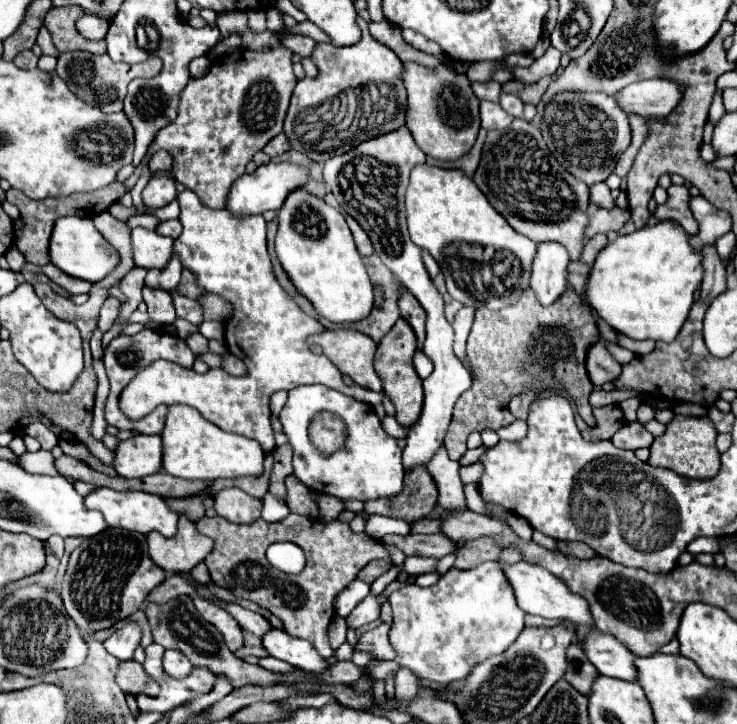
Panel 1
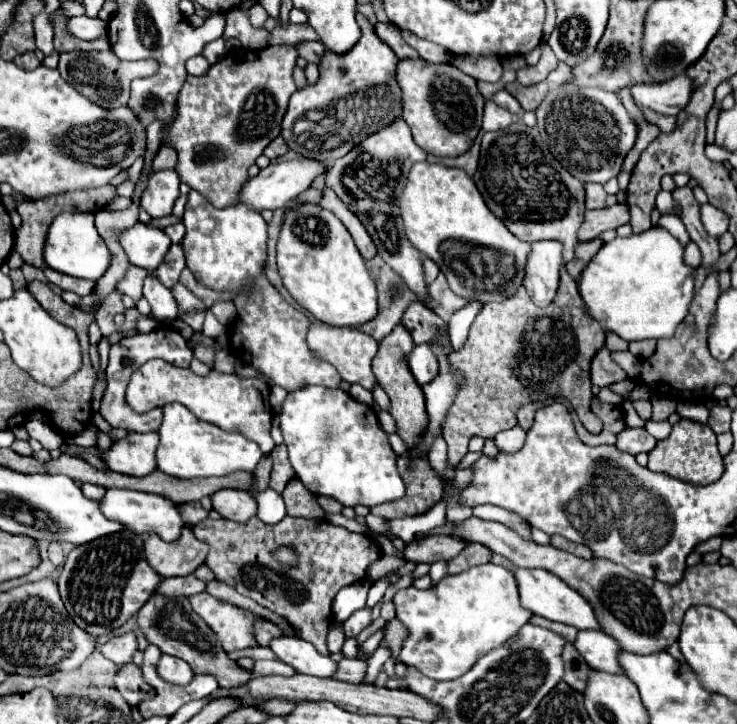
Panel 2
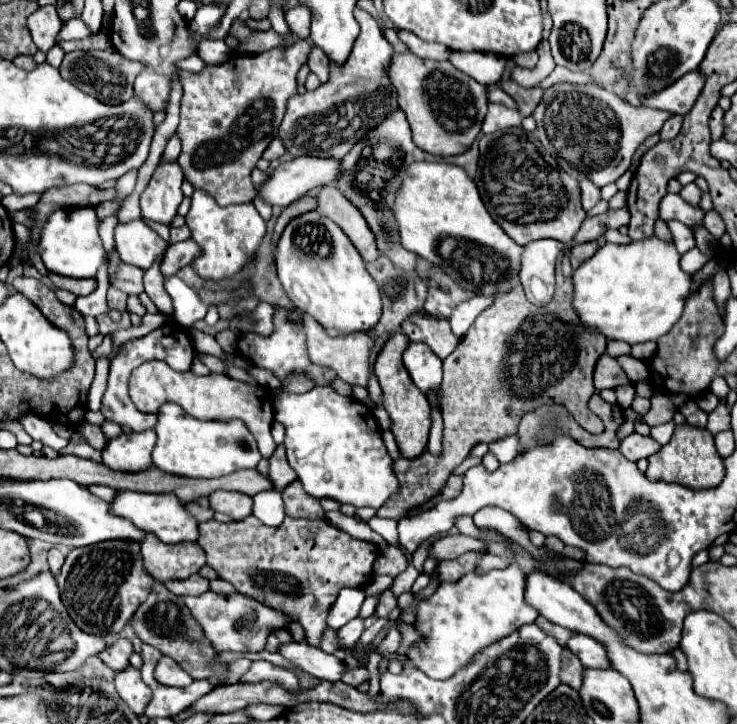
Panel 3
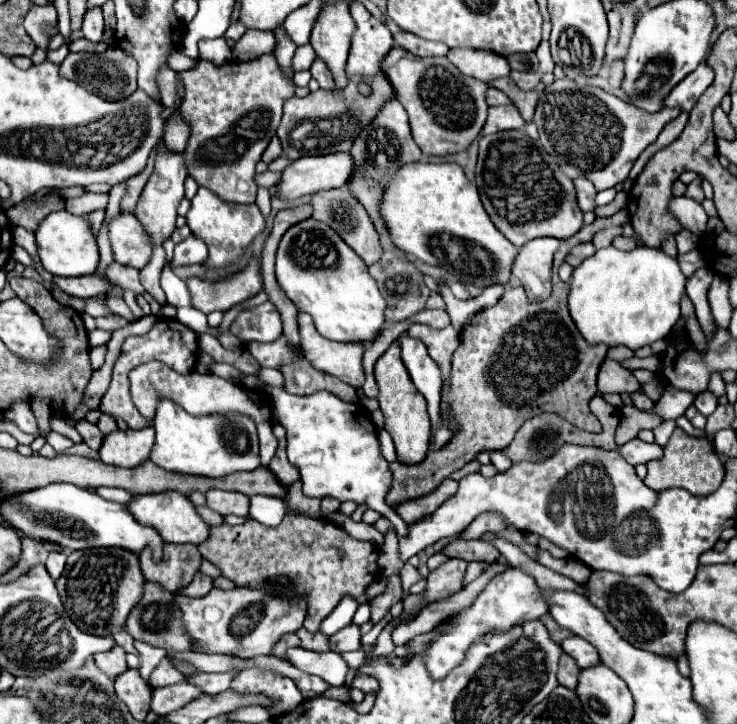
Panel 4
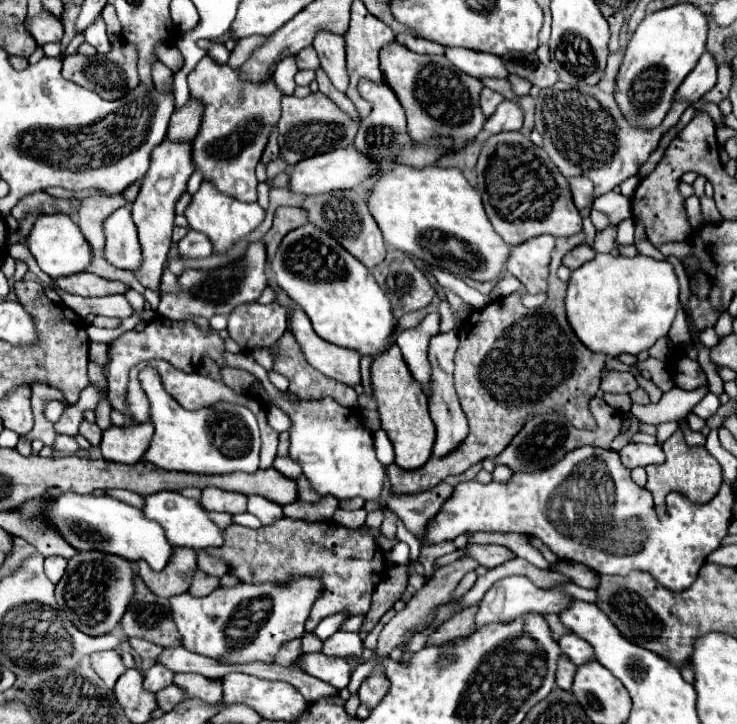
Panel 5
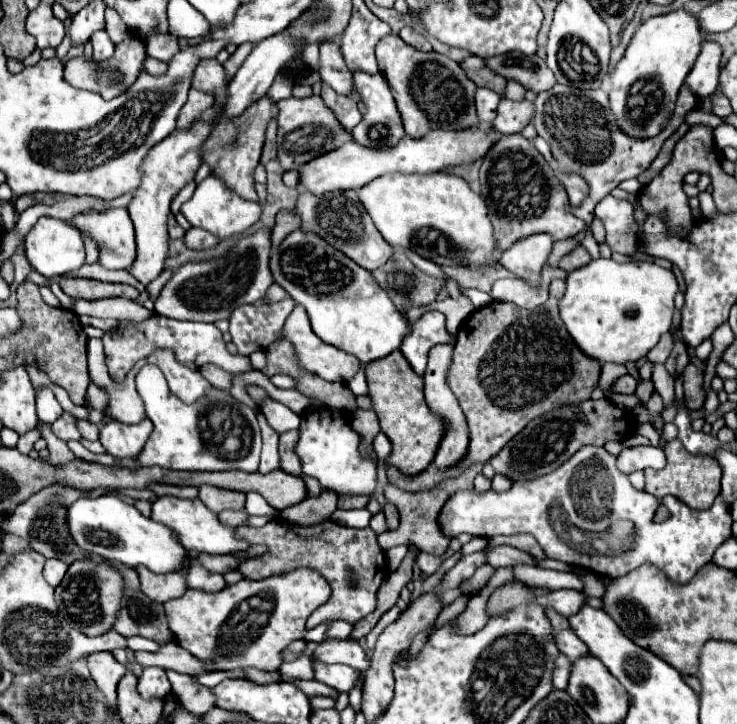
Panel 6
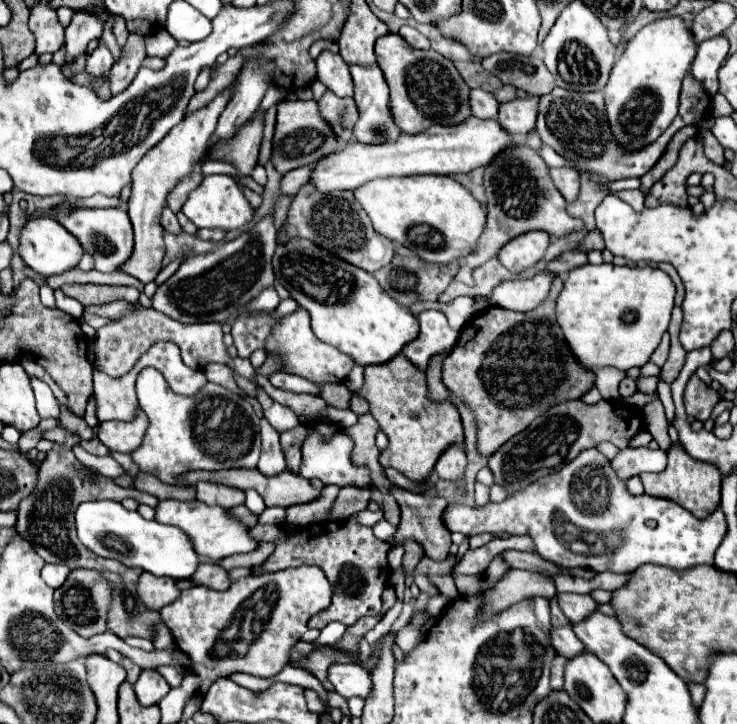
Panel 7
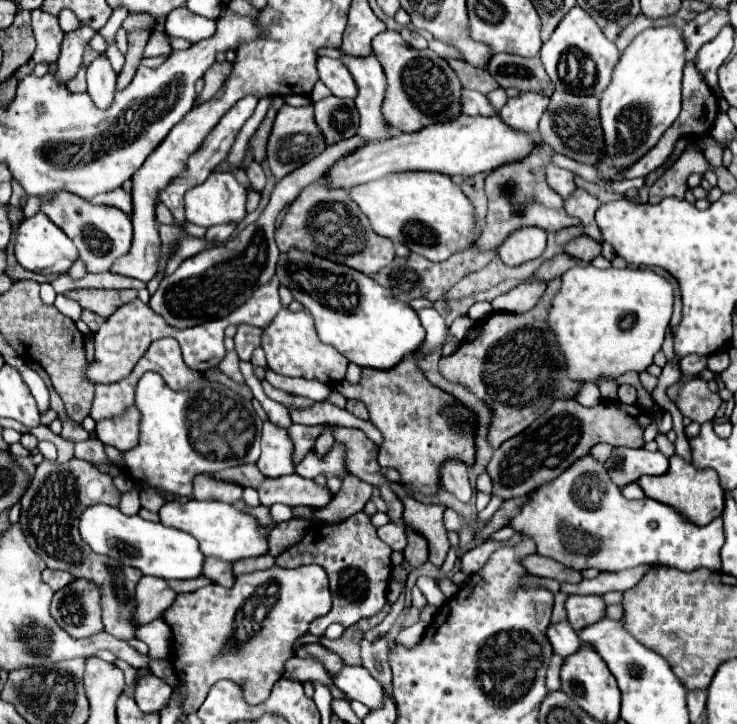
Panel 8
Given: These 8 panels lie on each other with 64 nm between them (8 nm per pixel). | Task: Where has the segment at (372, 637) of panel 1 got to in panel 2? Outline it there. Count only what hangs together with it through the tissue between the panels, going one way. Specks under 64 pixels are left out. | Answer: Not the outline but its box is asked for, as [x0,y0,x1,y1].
[380,622,408,658]

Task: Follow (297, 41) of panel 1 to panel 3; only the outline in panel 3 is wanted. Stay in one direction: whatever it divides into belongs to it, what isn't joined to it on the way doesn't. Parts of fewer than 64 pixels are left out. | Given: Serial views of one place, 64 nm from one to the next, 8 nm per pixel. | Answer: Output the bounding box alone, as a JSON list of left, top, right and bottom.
[308,46,328,82]

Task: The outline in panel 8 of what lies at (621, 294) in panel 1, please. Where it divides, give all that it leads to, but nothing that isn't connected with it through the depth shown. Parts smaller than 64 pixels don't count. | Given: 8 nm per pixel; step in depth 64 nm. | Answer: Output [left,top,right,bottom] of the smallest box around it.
[548,264,674,382]

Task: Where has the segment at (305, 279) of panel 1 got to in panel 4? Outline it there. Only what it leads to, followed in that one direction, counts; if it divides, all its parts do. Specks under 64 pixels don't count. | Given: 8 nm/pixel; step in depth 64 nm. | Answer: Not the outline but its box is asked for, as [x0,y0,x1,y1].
[276,218,386,342]

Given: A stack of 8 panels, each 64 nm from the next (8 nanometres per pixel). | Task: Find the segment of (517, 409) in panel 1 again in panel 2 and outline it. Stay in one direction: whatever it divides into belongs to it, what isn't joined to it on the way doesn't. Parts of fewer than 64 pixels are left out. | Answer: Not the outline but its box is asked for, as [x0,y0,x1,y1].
[516,404,536,430]

